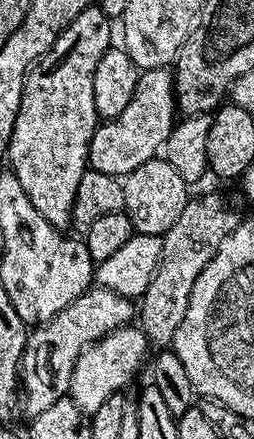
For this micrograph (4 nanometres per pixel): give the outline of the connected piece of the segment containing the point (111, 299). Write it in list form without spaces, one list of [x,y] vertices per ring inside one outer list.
[[[95,286],[77,296],[73,304],[61,308],[53,320],[34,327],[27,335],[23,363],[19,365],[22,413],[28,419],[36,418],[45,408],[57,404],[57,400],[68,397],[78,357],[90,343],[101,341],[107,334],[128,325],[136,314],[137,306],[132,299]]]

